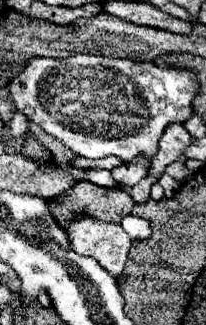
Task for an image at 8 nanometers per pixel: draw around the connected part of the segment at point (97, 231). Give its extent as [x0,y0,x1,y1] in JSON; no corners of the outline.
[67,214,131,276]

